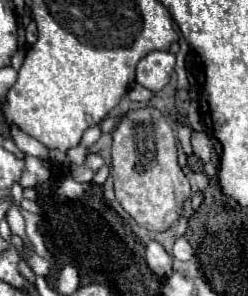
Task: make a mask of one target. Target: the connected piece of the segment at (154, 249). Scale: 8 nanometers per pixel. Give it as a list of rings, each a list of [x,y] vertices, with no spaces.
[[[150,240],[146,244],[146,262],[158,276],[168,278],[172,274],[172,256],[164,250],[164,246],[156,240]]]

